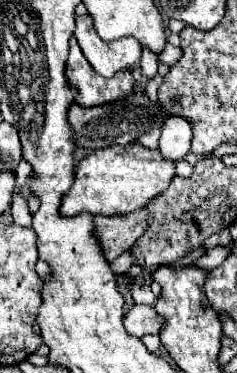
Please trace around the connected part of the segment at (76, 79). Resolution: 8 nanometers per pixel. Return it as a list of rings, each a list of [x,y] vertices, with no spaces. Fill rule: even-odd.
[[[75,38],[69,40],[65,78],[67,84],[77,92],[75,102],[83,108],[121,100],[121,96],[129,96],[129,92],[133,92],[133,84],[135,84],[129,70],[117,72],[117,76],[113,78],[103,78],[97,72],[93,72]]]

